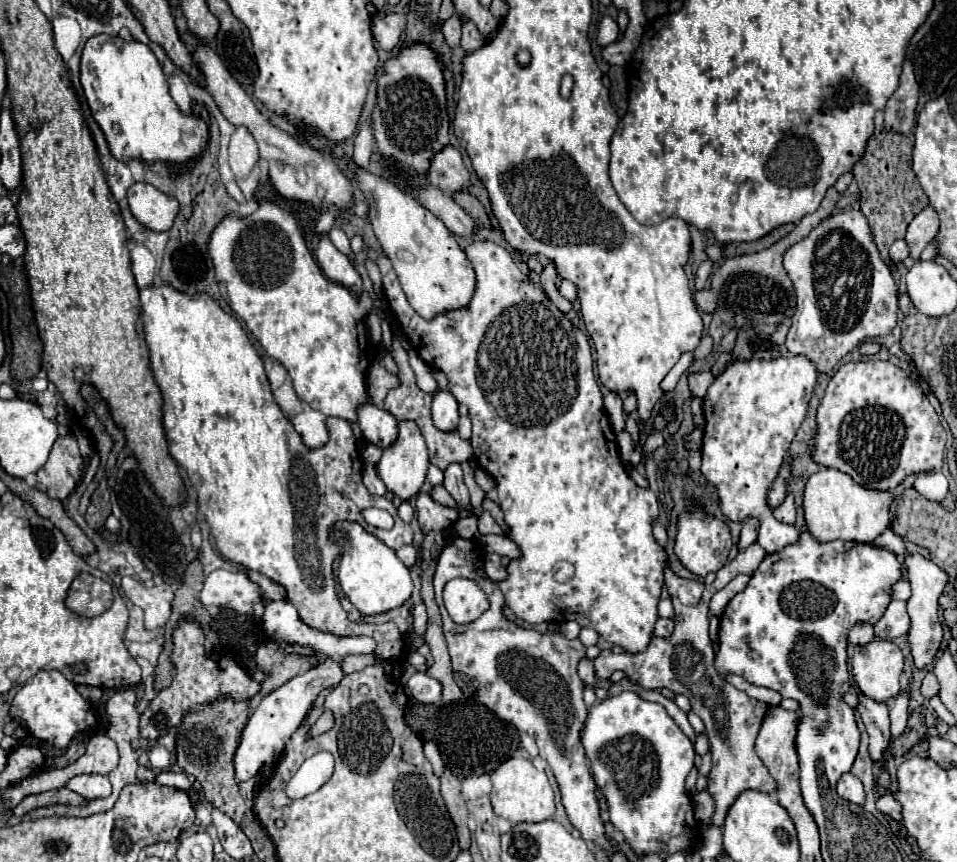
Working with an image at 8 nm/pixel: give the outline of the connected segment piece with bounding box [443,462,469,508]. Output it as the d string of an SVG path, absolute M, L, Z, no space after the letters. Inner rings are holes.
M449 464L449 468L445 470L445 484L447 492L457 500L457 504L461 508L469 508L469 492L463 484L463 474L461 474L461 466L459 464Z

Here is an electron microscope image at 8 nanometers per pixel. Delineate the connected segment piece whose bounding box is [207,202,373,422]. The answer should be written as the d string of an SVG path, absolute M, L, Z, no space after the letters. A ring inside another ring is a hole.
M263 202L257 212L247 218L227 216L213 230L207 248L215 264L217 282L227 290L231 310L247 324L263 350L287 368L299 400L325 416L357 422L357 408L369 402L365 388L367 364L361 364L359 348L359 342L365 336L365 316L373 308L367 292L363 292L361 298L355 298L345 286L325 278L309 252L295 218L273 202Z

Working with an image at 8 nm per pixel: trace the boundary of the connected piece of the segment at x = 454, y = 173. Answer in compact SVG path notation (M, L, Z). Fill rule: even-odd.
M447 146L447 150L439 152L433 158L431 170L427 174L427 182L449 196L471 186L469 170L465 168L461 152L455 146Z

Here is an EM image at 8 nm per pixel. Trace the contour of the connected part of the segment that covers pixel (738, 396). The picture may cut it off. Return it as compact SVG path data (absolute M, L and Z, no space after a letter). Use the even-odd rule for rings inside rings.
M779 356L775 360L731 362L711 382L703 400L705 438L701 474L715 486L721 512L733 522L757 516L760 522L757 544L767 552L779 552L799 538L799 530L777 522L765 504L767 490L777 478L783 458L807 414L817 370L803 356ZM723 396L729 400L723 404Z

